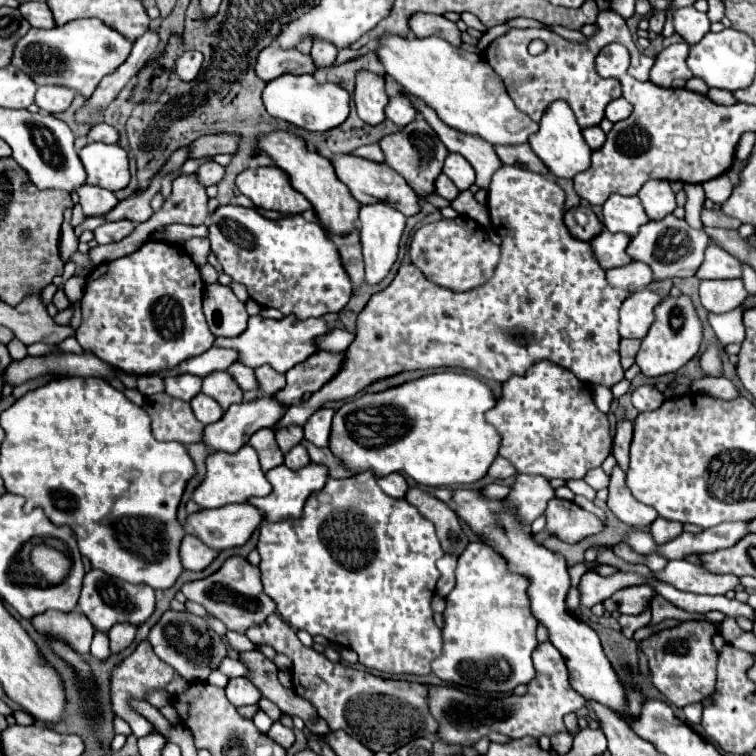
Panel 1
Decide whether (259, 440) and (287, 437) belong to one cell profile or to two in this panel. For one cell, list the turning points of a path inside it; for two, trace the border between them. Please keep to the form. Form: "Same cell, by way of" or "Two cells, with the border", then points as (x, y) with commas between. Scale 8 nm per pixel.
Two cells, with the border (275, 431), (275, 437), (278, 446), (285, 455)

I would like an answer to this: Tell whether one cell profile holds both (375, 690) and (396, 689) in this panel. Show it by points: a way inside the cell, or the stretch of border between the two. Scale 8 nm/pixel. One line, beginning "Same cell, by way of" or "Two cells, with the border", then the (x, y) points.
Same cell, by way of (385, 688)

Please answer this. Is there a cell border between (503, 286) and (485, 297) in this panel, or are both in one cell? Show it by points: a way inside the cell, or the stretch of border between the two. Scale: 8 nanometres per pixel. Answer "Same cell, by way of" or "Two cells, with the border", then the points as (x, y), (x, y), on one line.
Same cell, by way of (496, 293)

